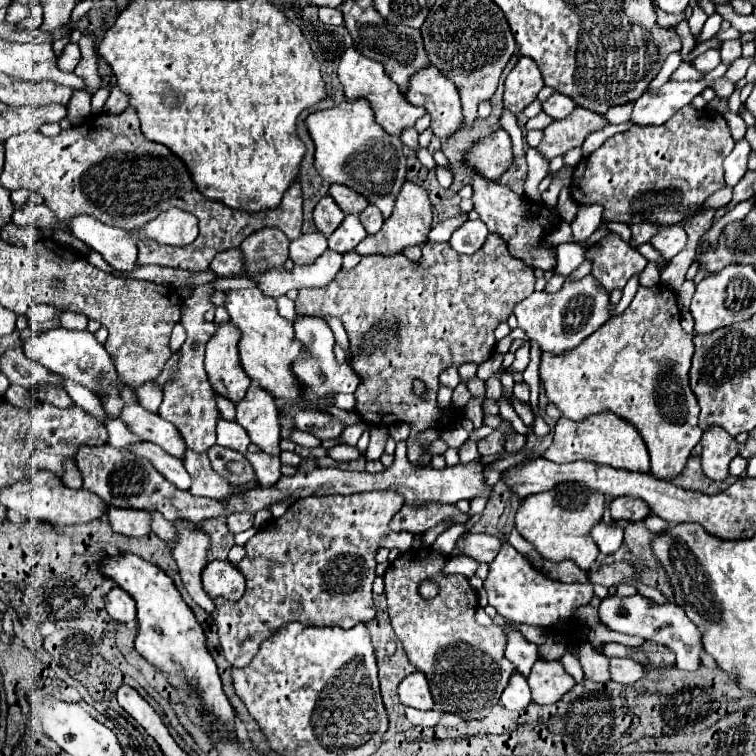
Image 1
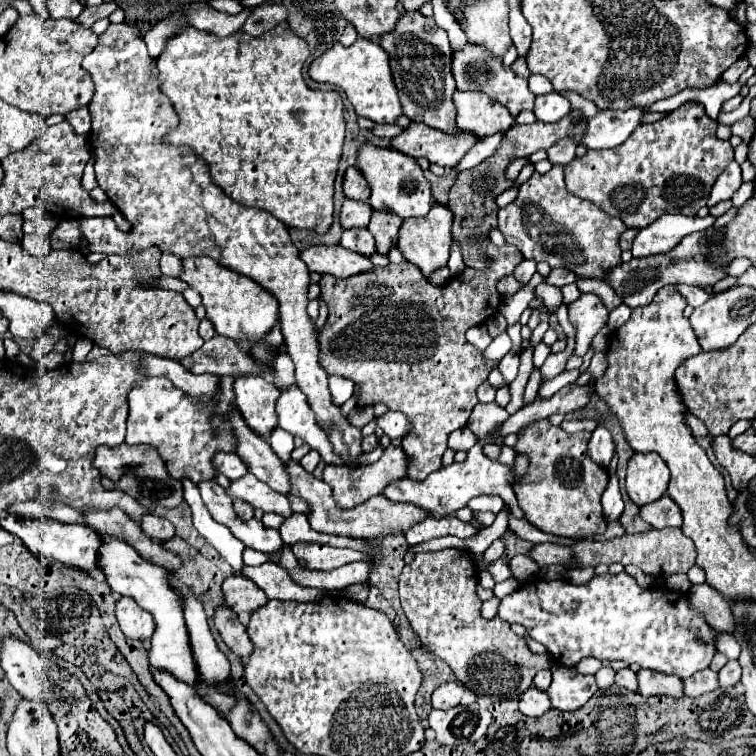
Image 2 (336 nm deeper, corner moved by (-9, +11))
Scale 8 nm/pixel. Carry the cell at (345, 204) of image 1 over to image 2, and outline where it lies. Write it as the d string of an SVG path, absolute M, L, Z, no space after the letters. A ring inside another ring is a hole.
M349 167L347 169L345 181L343 181L343 191L345 191L345 197L357 199L357 201L367 201L369 193L371 193L363 173L357 167Z

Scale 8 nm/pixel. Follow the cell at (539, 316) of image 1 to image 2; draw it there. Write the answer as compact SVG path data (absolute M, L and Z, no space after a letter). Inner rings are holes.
M591 293L581 295L575 303L569 305L569 319L577 329L575 355L587 353L593 335L607 323L607 317L609 317L607 307L601 303L597 295Z

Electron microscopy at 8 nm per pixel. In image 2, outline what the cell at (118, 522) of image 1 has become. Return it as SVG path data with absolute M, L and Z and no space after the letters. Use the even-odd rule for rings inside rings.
M155 515L147 517L147 521L143 521L141 529L143 529L145 535L149 535L151 539L155 539L155 541L159 541L159 543L169 541L169 539L175 537L175 527L173 527L167 519L155 517Z

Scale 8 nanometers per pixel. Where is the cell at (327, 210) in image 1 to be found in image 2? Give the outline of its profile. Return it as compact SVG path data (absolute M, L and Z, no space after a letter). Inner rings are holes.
M345 199L339 221L343 229L353 229L353 227L367 227L369 219L371 219L371 207L363 201L353 201L353 199Z

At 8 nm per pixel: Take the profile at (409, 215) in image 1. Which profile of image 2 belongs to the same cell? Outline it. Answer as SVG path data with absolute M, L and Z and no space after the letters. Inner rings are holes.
M433 203L431 213L427 213L427 217L403 221L403 225L401 225L399 245L397 247L409 263L413 263L421 269L421 273L425 277L429 277L433 271L447 265L449 251L451 251L451 241L453 241L451 223L453 223L453 213L447 207L441 207L439 203Z

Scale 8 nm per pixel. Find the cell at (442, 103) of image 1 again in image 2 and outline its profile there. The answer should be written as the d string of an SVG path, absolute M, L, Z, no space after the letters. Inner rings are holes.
M459 93L453 97L457 105L457 125L461 131L475 137L505 133L513 127L515 119L509 109L489 99L485 93Z

